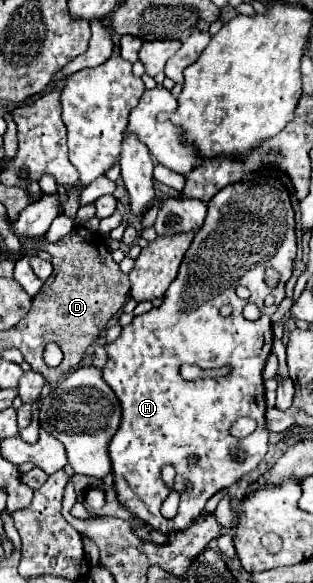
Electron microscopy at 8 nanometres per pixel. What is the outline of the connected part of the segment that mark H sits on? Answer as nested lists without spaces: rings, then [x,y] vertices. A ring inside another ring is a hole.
[[[257,176],[245,182],[231,184],[217,192],[207,204],[205,224],[199,228],[193,238],[195,244],[189,246],[185,258],[179,266],[177,278],[171,282],[163,296],[163,304],[159,308],[149,310],[147,314],[135,316],[129,326],[123,328],[121,336],[105,344],[107,364],[103,368],[103,380],[113,388],[117,400],[121,400],[121,424],[113,440],[109,440],[109,458],[113,460],[111,474],[115,476],[115,492],[119,504],[135,514],[143,524],[169,534],[181,532],[193,524],[197,516],[203,514],[205,502],[223,488],[229,488],[245,474],[253,472],[259,462],[267,454],[267,428],[265,428],[265,388],[263,388],[263,366],[271,354],[273,332],[269,316],[277,310],[279,302],[285,298],[285,282],[291,276],[293,260],[297,254],[295,240],[295,214],[291,208],[289,192],[283,188],[281,180],[271,176]],[[265,268],[273,268],[279,272],[277,288],[267,288],[265,284]],[[237,286],[245,286],[251,292],[247,302],[257,304],[263,310],[261,320],[249,322],[243,318],[245,300],[235,294]],[[273,294],[273,306],[265,306],[265,296]],[[223,304],[233,306],[233,314],[223,318],[219,308]],[[181,364],[193,364],[203,370],[231,366],[231,374],[225,378],[199,378],[199,380],[183,380],[179,374]],[[251,416],[257,422],[257,430],[245,438],[233,438],[229,434],[231,424],[241,418]],[[189,456],[197,456],[197,464],[189,464]],[[171,464],[175,468],[175,480],[169,488],[161,480],[161,468]],[[169,492],[179,492],[179,512],[175,518],[167,520],[161,516],[159,508],[169,496]]]

